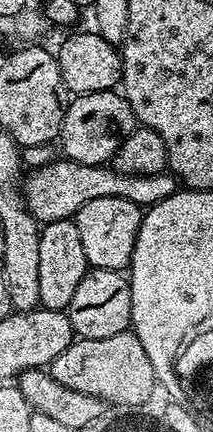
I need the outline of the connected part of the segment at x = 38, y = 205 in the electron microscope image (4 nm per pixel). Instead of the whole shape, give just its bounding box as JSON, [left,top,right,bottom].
[23,157,179,225]

